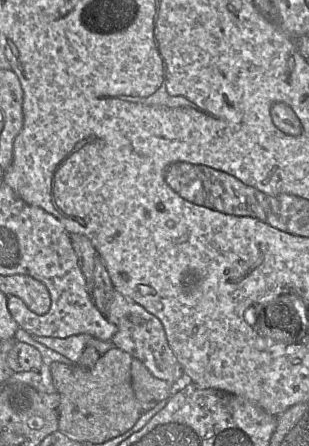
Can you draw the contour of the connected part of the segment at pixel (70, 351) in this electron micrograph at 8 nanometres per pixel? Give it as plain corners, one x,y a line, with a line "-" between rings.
77,334
67,338
55,338
47,336
32,336
33,339
46,347
60,353
74,364
77,364
81,358
85,347
94,347
100,355
105,354
114,347
111,341
101,341
89,334

